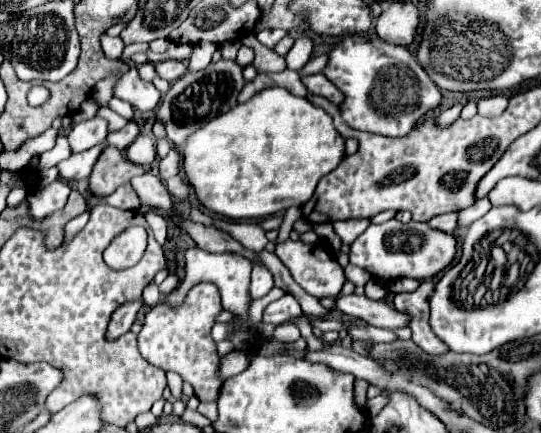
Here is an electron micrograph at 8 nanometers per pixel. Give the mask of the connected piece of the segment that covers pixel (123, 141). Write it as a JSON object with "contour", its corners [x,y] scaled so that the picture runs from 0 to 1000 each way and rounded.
{"contour":[[[238,279],[224,303],[205,307],[205,316],[198,316],[198,326],[227,349],[227,344],[235,344],[250,326],[253,312],[257,312],[257,289],[250,279]]]}

